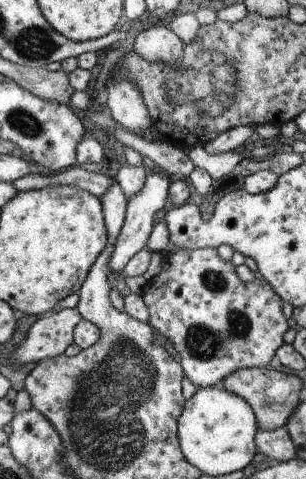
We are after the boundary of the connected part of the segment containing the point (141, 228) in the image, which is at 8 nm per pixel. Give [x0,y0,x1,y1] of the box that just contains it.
[109,171,172,279]

